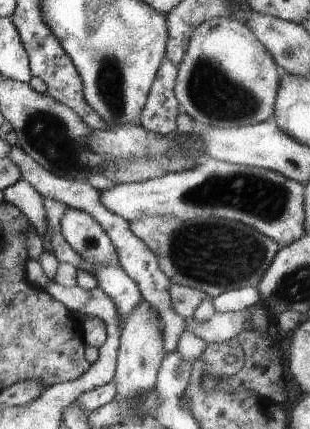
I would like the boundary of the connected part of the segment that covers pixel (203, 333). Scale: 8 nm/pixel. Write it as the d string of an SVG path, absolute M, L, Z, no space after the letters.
M246 310L228 311L225 313L213 312L212 316L204 322L198 322L194 318L186 317L187 329L200 338L202 342L224 342L235 339L238 332L245 329Z

